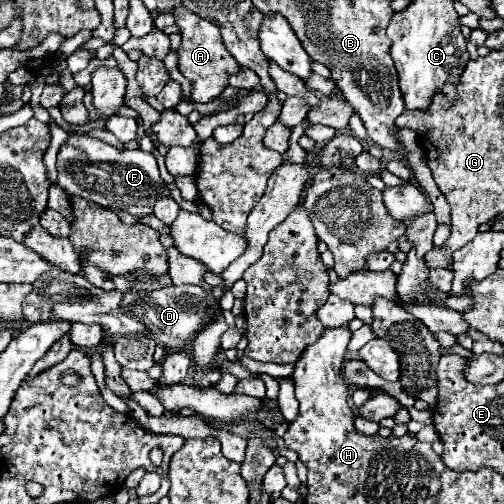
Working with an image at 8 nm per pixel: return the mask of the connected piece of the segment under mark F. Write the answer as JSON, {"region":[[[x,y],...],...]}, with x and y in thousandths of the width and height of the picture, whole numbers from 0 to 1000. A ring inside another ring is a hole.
{"region":[[[137,266],[113,306],[113,365],[133,389],[157,389],[181,397],[204,413],[236,417],[248,409],[308,409],[315,389],[335,389],[335,377],[315,353],[315,329],[308,310],[280,298],[232,302],[224,290],[196,274]]]}

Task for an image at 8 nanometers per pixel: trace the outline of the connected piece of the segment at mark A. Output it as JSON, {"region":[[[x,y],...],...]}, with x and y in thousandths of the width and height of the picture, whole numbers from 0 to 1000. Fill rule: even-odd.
{"region":[[[347,12],[343,32],[347,32],[347,48],[355,56],[355,67],[359,67],[359,91],[351,99],[355,143],[383,167],[383,183],[379,183],[383,202],[411,206],[411,202],[427,198],[450,175],[450,159],[458,147],[474,143],[474,127],[450,103],[450,95],[442,95],[442,79],[435,71],[435,52],[387,32],[383,24],[371,24],[371,16],[363,16],[363,12]]]}

